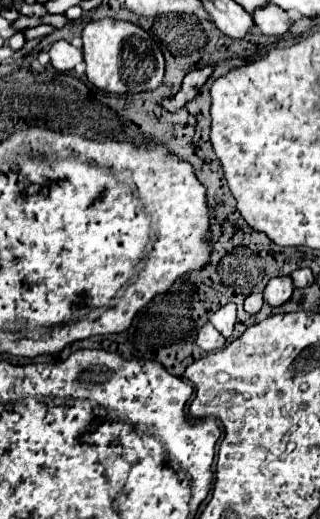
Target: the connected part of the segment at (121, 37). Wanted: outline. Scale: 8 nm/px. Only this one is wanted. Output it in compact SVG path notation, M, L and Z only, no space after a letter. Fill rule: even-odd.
M98 19L90 21L82 31L82 53L86 61L86 77L98 89L108 93L138 93L156 89L164 79L164 57L158 41L144 31L142 27L116 21L116 19Z

